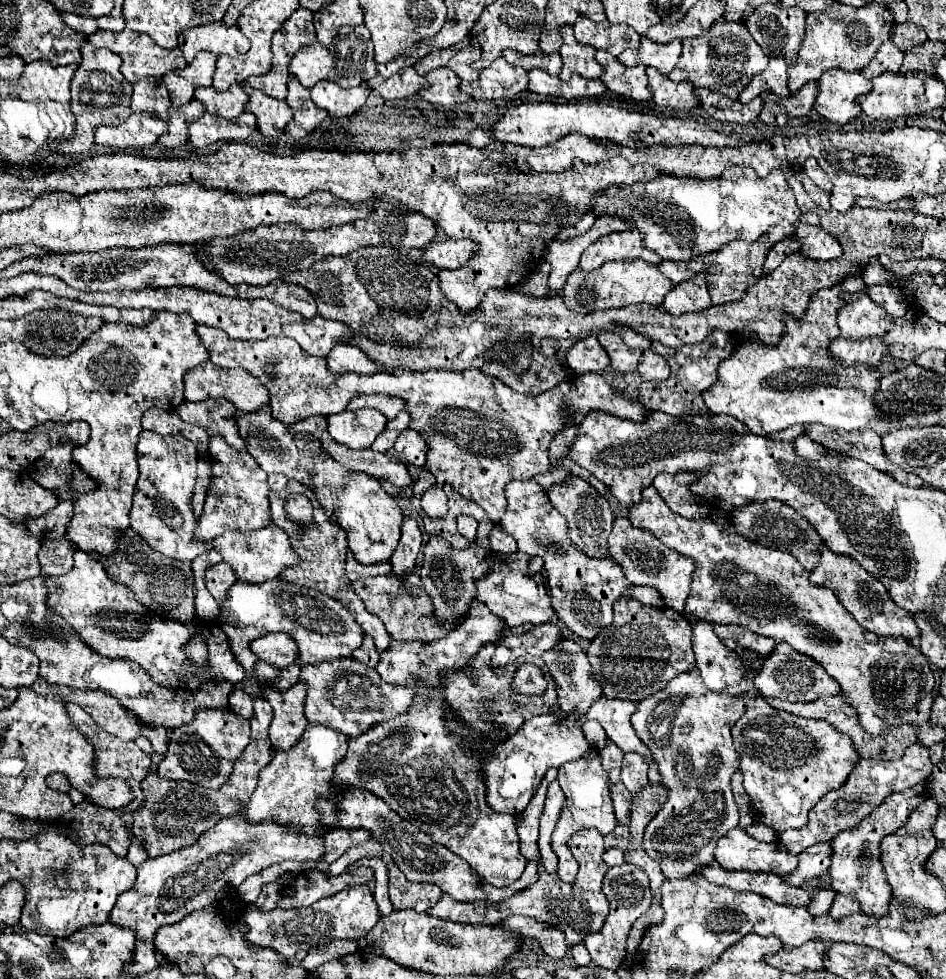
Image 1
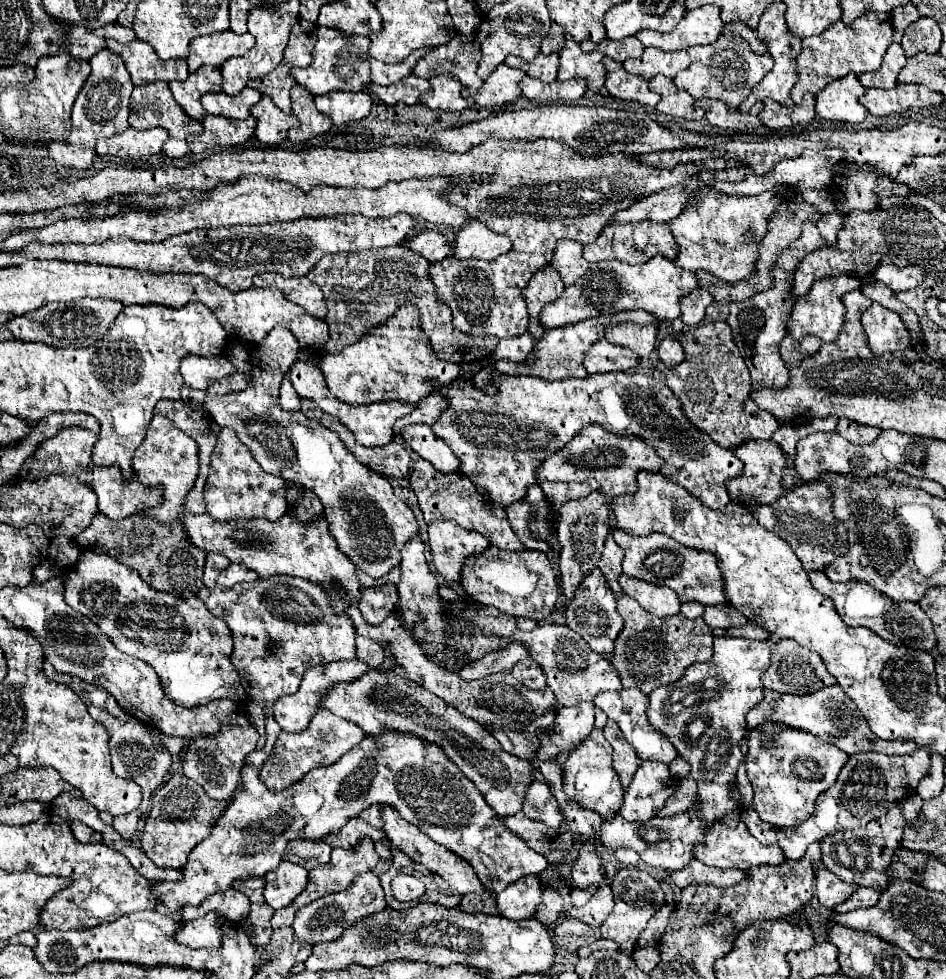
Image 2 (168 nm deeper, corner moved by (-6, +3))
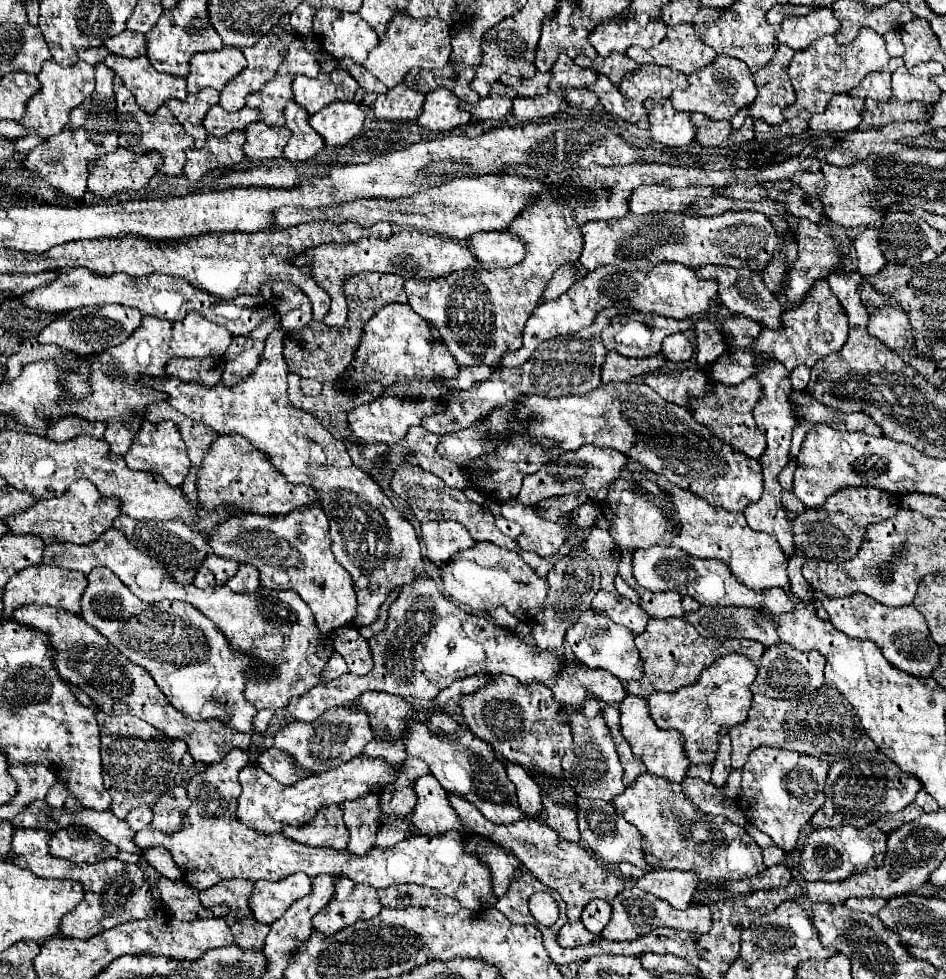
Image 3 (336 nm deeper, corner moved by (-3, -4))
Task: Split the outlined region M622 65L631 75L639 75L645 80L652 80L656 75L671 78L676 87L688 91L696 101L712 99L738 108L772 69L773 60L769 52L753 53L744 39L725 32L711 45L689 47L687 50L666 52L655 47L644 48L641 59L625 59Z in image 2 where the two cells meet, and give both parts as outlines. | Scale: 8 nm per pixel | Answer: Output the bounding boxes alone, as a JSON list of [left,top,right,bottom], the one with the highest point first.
[[674,34,773,108],[622,47,690,80]]

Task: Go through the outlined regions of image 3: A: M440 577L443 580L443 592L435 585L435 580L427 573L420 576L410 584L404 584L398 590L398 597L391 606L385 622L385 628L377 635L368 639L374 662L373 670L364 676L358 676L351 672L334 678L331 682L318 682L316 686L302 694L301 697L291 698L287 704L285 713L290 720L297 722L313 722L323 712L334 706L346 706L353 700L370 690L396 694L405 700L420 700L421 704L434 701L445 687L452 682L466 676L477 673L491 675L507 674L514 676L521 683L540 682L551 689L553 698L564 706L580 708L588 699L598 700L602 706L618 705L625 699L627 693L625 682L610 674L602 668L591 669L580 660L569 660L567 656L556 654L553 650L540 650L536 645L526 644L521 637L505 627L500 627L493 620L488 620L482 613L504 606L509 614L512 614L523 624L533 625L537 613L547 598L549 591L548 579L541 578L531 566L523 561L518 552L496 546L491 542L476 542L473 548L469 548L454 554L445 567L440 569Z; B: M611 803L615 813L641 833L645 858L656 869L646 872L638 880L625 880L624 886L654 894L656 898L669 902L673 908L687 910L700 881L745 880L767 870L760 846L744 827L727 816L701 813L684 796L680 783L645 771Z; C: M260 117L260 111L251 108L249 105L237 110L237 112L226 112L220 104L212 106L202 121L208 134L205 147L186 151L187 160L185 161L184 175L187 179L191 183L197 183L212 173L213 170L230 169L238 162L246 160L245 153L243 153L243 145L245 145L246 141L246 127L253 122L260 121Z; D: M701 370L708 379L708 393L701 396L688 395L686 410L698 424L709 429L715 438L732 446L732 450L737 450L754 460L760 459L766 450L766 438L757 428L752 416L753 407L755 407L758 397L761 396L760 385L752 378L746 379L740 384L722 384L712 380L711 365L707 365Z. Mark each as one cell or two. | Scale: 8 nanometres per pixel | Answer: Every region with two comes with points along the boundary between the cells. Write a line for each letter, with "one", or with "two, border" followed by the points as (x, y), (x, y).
A: two, border (443, 594), (454, 602), (481, 614)
B: two, border (656, 869), (689, 870), (700, 880)
C: two, border (245, 129), (232, 129), (220, 137), (208, 135)
D: one

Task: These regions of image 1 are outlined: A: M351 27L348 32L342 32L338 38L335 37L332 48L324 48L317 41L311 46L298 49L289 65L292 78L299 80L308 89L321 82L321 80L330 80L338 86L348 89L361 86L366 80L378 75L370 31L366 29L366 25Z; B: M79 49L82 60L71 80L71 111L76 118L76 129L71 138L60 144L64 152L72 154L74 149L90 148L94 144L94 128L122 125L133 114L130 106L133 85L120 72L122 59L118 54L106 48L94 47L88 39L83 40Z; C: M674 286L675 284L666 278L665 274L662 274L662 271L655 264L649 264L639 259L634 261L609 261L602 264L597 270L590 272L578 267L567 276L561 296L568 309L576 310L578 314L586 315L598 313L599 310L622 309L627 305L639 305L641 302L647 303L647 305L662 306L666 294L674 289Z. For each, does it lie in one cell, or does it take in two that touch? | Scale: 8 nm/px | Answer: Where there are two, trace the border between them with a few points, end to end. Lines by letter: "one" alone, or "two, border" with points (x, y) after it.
A: one
B: one
C: one

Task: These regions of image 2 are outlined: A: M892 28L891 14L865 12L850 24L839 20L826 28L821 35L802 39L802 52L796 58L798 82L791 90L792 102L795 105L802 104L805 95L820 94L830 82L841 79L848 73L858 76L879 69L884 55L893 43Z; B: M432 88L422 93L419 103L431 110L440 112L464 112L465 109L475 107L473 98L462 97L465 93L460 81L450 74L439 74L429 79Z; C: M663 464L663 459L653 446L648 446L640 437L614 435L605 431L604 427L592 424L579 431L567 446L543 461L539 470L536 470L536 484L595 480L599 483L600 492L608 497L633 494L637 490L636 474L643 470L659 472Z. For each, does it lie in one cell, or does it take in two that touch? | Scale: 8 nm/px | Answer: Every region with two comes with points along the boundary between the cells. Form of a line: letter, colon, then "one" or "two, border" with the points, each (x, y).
A: one
B: one
C: one

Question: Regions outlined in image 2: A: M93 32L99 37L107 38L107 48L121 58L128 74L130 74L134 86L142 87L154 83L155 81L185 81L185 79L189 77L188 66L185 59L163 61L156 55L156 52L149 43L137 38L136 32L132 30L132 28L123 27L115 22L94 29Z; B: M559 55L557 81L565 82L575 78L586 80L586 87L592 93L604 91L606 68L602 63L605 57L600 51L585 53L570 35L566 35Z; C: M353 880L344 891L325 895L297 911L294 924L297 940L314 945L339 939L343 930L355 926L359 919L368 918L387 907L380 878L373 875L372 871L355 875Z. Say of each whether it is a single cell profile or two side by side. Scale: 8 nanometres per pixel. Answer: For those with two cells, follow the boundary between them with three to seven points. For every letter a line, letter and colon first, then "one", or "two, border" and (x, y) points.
A: two, border (136, 38), (129, 42), (120, 42), (112, 38), (107, 39)
B: one
C: one

